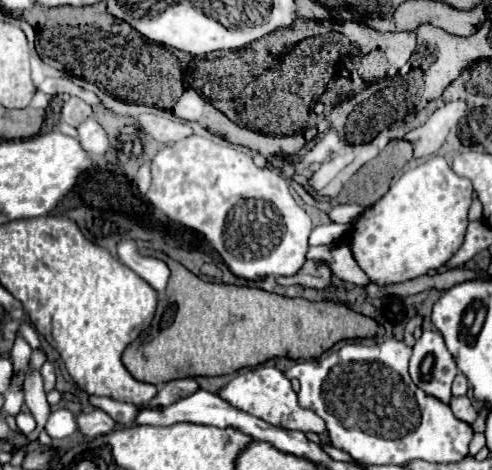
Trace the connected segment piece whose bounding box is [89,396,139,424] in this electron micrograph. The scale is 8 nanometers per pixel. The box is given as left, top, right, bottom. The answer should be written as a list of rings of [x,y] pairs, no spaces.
[[[89,396],[89,404],[95,406],[95,408],[101,408],[103,412],[107,412],[119,424],[133,424],[135,412],[139,410],[139,406],[117,402],[117,400],[111,400],[111,398],[105,398],[105,396]]]

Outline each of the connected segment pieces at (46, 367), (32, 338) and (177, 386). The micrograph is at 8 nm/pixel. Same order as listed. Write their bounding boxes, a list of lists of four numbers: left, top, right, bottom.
[[41,360,57,392],[21,322,41,350],[149,378,199,406]]

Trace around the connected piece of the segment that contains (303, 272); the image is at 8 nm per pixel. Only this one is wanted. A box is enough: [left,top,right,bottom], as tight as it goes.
[277,254,333,290]

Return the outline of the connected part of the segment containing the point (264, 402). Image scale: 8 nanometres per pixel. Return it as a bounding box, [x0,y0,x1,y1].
[217,366,329,436]

